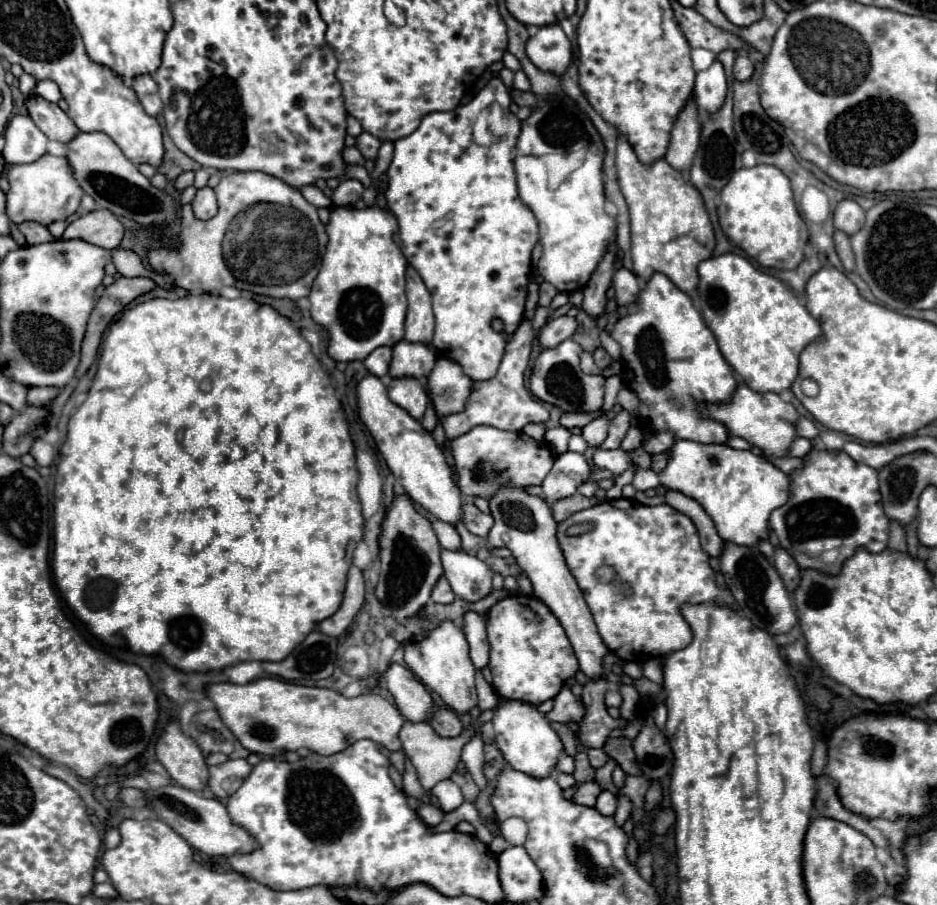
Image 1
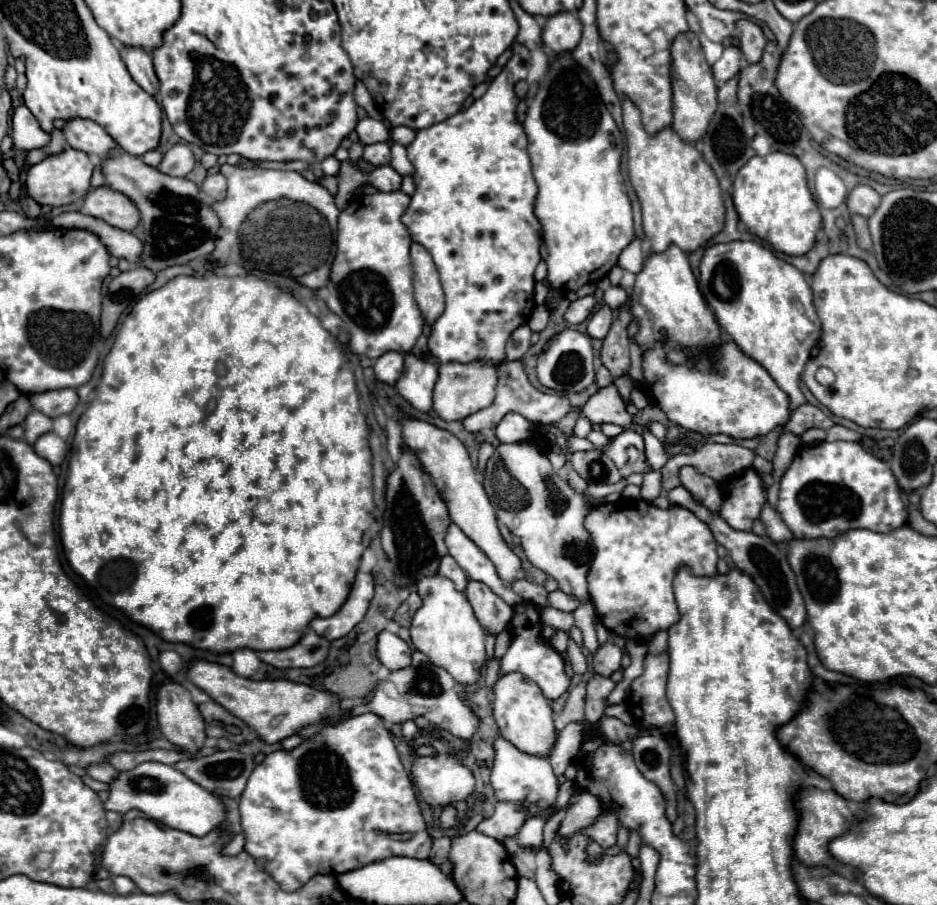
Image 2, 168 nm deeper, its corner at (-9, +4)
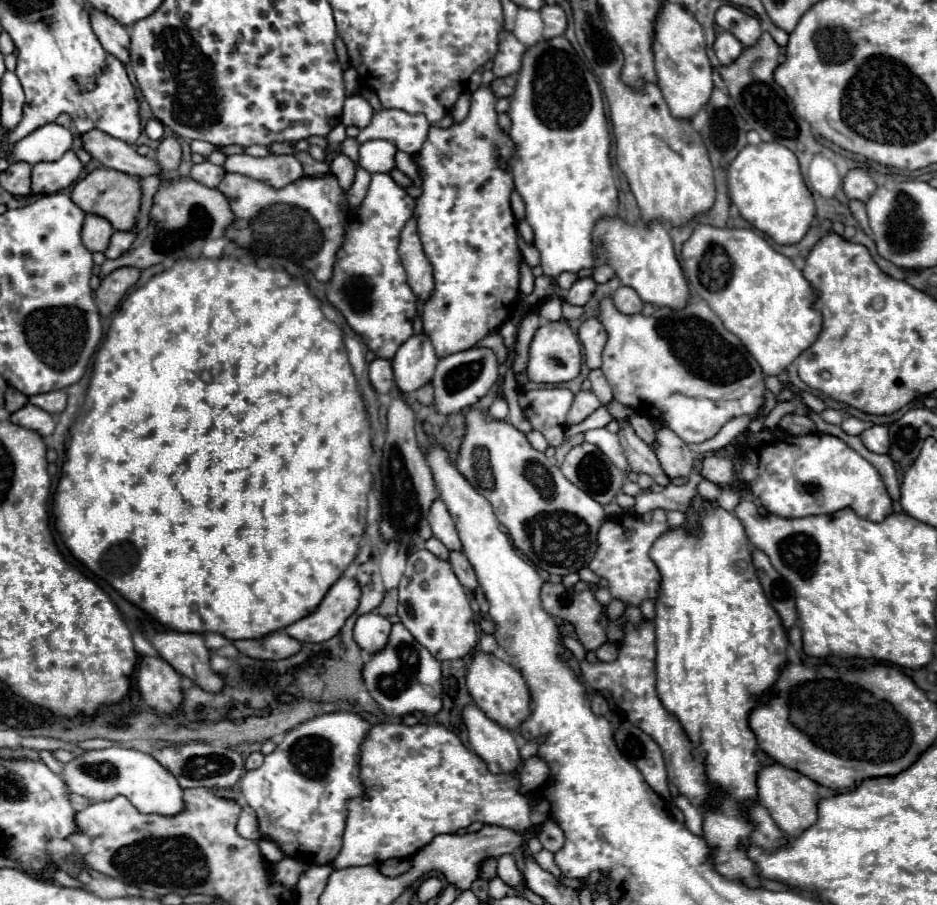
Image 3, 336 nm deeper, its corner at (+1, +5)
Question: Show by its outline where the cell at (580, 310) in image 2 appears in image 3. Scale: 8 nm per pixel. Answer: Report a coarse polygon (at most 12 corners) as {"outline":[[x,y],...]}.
{"outline":[[592,277],[578,279],[566,295],[566,303],[584,307],[596,283]]}

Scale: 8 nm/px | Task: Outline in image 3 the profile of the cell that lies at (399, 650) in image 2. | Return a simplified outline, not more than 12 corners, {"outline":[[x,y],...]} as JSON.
{"outline":[[376,613],[356,621],[354,639],[374,655],[386,647],[392,623]]}

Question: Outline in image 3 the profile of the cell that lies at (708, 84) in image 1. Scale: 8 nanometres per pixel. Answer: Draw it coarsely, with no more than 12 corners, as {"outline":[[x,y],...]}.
{"outline":[[722,31],[714,49],[720,65],[742,53],[740,43],[732,33]]}

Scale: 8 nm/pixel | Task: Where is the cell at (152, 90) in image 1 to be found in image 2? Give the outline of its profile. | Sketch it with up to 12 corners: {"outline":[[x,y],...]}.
{"outline":[[120,46],[130,76],[148,94],[160,82],[144,48]]}

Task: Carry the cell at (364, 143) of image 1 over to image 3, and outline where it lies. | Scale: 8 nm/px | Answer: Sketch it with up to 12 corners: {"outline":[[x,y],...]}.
{"outline":[[362,95],[344,103],[342,123],[364,129],[374,111]]}

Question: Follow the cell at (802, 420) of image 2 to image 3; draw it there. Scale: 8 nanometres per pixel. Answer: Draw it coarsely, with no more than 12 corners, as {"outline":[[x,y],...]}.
{"outline":[[854,417],[844,418],[840,427],[849,435],[859,435],[874,424]]}

